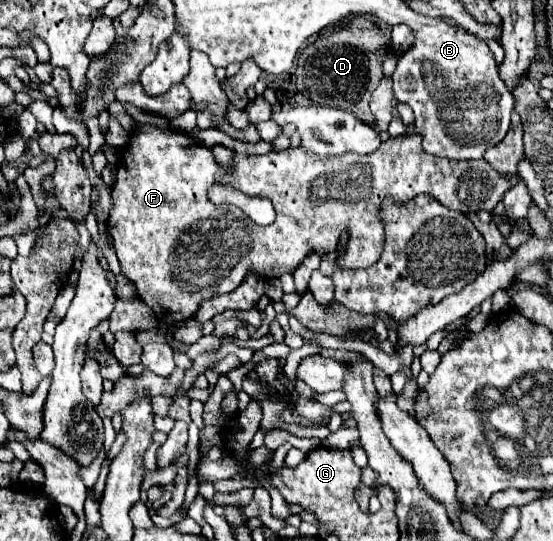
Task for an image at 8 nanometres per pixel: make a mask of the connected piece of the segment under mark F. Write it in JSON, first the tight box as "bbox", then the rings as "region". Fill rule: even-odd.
{"bbox":[107,123,519,323],"region":[[[137,123],[133,135],[131,135],[131,141],[129,145],[125,147],[123,159],[119,161],[117,165],[117,173],[115,173],[115,185],[111,187],[111,213],[109,213],[109,219],[107,219],[107,227],[109,227],[109,233],[113,237],[113,243],[115,243],[115,249],[117,249],[117,257],[119,257],[119,263],[121,263],[121,273],[135,285],[137,289],[137,297],[147,303],[153,313],[157,317],[169,317],[175,313],[175,319],[169,317],[171,323],[177,323],[177,321],[187,321],[191,319],[199,305],[213,297],[213,295],[223,295],[223,293],[231,293],[239,287],[239,283],[245,279],[245,275],[249,273],[255,273],[259,277],[281,277],[283,273],[295,273],[295,269],[305,261],[305,257],[309,257],[311,253],[315,255],[327,255],[327,253],[333,253],[335,251],[335,245],[339,241],[339,235],[341,235],[341,229],[346,230],[350,234],[350,239],[347,243],[345,255],[337,257],[337,263],[344,269],[357,269],[367,268],[373,263],[377,263],[377,259],[381,257],[381,249],[383,249],[383,241],[385,241],[385,229],[381,225],[381,219],[377,217],[377,209],[381,207],[381,201],[385,197],[393,197],[397,203],[403,203],[403,201],[409,201],[413,197],[417,197],[419,193],[427,193],[431,195],[433,199],[437,199],[443,207],[447,209],[453,209],[453,211],[461,211],[461,213],[467,213],[467,211],[493,211],[495,205],[503,199],[503,195],[519,181],[519,175],[501,175],[497,173],[485,159],[477,159],[477,161],[449,161],[449,159],[443,159],[443,157],[433,157],[429,153],[425,153],[421,149],[421,139],[417,135],[401,135],[401,137],[395,137],[395,139],[389,139],[385,143],[381,143],[381,147],[369,155],[359,155],[359,153],[343,153],[343,155],[331,155],[331,157],[317,157],[313,155],[311,151],[305,151],[301,147],[293,149],[285,149],[285,151],[269,151],[267,155],[243,155],[243,153],[233,153],[233,167],[231,169],[223,169],[213,153],[205,147],[199,147],[199,145],[191,145],[189,143],[189,135],[183,135],[183,133],[177,133],[177,131],[163,131],[155,125],[149,125],[149,123]],[[213,183],[229,183],[233,187],[247,187],[247,195],[263,195],[265,199],[269,199],[277,211],[277,219],[273,225],[269,227],[261,227],[257,223],[253,223],[239,207],[235,205],[215,205],[207,199],[207,189],[209,185]]]}

